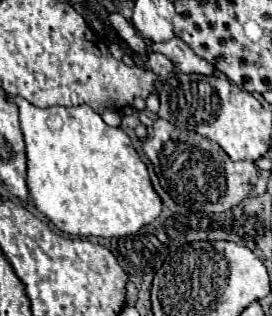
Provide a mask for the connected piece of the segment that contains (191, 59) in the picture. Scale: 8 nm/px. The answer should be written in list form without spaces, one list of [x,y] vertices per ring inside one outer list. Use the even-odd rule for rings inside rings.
[[[171,38],[169,42],[161,42],[161,44],[149,44],[147,52],[151,50],[159,50],[169,60],[173,60],[177,70],[183,74],[191,74],[191,72],[203,74],[203,76],[215,74],[215,68],[207,60],[197,56],[181,38]]]

